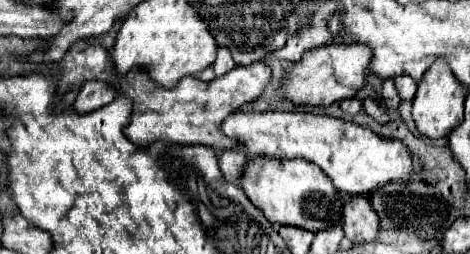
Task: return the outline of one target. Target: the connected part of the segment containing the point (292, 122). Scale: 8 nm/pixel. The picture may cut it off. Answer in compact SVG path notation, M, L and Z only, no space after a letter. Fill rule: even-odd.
M237 112L225 118L223 132L239 138L247 158L255 156L291 156L315 162L343 194L371 194L377 188L399 182L409 184L415 174L415 164L409 148L401 140L383 138L373 130L311 112Z

